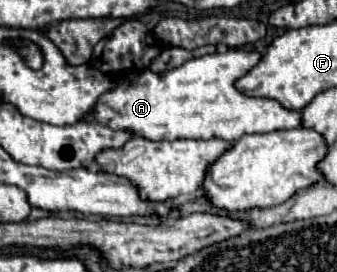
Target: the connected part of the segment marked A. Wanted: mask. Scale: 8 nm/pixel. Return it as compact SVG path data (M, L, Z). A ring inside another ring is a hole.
M227 50L225 54L209 54L201 58L193 58L179 68L173 68L165 74L155 74L151 70L127 72L123 78L117 78L117 88L101 96L93 120L109 128L123 128L133 130L135 134L147 140L209 140L221 138L227 142L237 142L237 138L245 134L267 134L273 130L291 130L301 126L301 112L299 110L285 110L273 98L249 98L235 88L237 78L245 76L259 60L263 58L261 52L245 52L245 50Z

